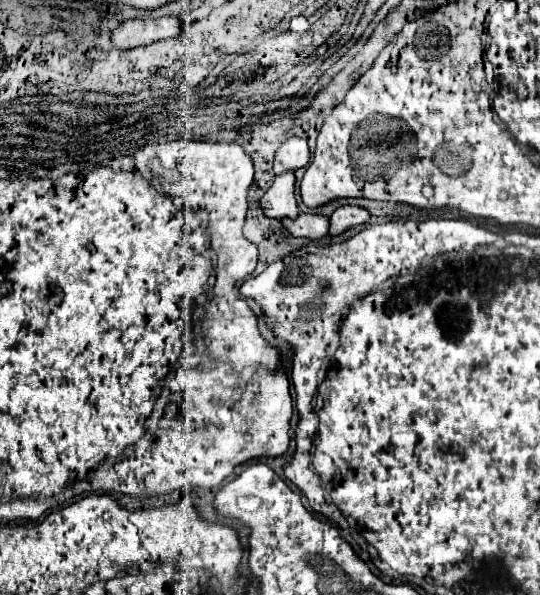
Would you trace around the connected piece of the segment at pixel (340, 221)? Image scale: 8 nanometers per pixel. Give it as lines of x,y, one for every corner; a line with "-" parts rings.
356,204
338,206
334,210
334,214
330,216
330,234
332,236
340,234
350,226
358,226
358,224
364,224
368,220
370,220
370,212
362,206
356,206

